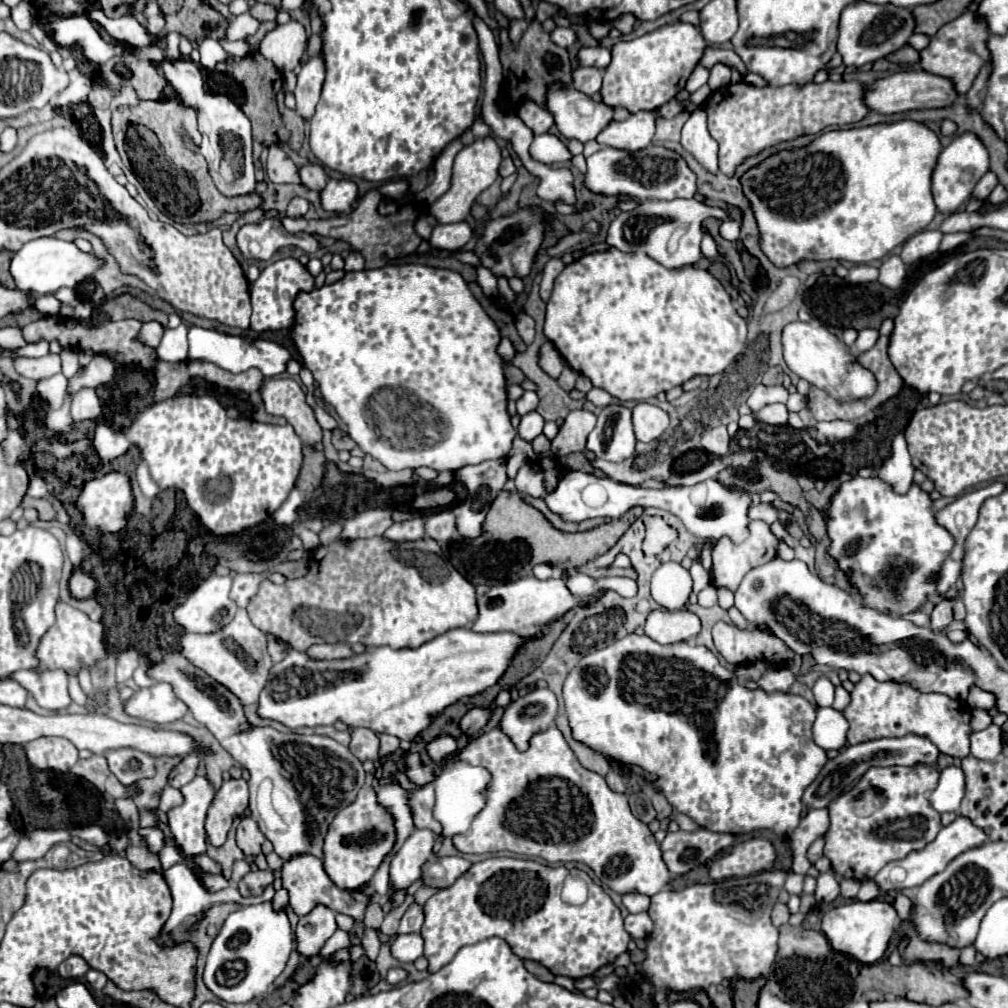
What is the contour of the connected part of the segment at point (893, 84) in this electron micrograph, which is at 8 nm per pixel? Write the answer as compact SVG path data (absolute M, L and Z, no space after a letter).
M900 71L888 77L866 85L864 105L876 113L904 113L910 109L930 109L930 107L948 107L958 99L952 83L944 77L926 73L926 71Z

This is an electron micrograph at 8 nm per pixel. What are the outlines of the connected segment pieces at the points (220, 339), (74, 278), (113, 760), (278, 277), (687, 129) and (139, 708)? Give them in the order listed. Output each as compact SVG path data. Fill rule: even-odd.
M192 325L188 329L188 341L190 341L188 359L204 359L230 373L240 373L250 367L256 367L264 373L264 377L280 377L282 373L286 373L286 365L292 359L292 353L274 341L264 341L264 339L252 341L252 339L244 339L244 337L234 337L234 335L224 335L218 331L202 329L196 325Z
M38 237L22 245L12 257L10 273L22 291L32 291L36 295L54 293L60 287L76 287L80 281L92 279L96 271L104 265L104 259L96 253L84 253L72 241L62 241L58 237Z
M114 749L106 753L106 759L110 763L112 773L126 787L138 783L140 779L148 779L156 775L154 757L138 749Z
M280 259L276 263L270 263L260 277L252 283L252 319L250 319L250 329L256 333L268 331L268 329L286 329L294 323L294 297L298 291L310 291L314 287L314 277L302 267L300 261L296 259Z
M698 105L690 113L688 121L682 127L682 147L690 151L698 163L708 171L718 171L718 143L708 133L708 117L704 105Z
M156 683L148 689L138 689L128 701L124 701L124 711L130 717L162 725L182 719L188 709L184 701L174 697L174 689L170 685Z

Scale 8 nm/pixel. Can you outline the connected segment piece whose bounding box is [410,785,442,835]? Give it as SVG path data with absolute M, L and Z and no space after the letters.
M428 785L426 789L420 791L412 791L410 793L410 805L414 811L414 825L416 829L430 829L436 835L442 833L442 825L438 825L438 821L434 821L434 789L432 785Z

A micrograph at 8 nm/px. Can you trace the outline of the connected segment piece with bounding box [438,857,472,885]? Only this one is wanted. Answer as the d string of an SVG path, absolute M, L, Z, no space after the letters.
M438 857L438 863L444 867L446 871L446 883L452 885L462 873L466 873L466 869L470 869L470 861L466 861L464 857Z

